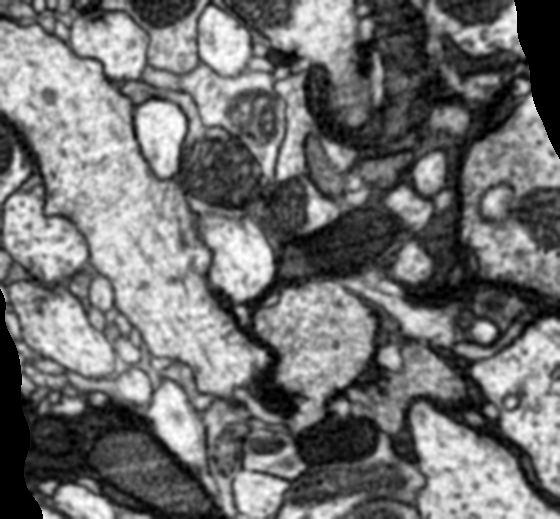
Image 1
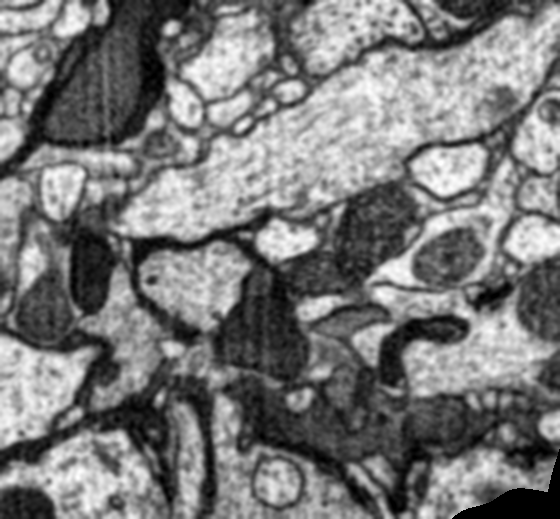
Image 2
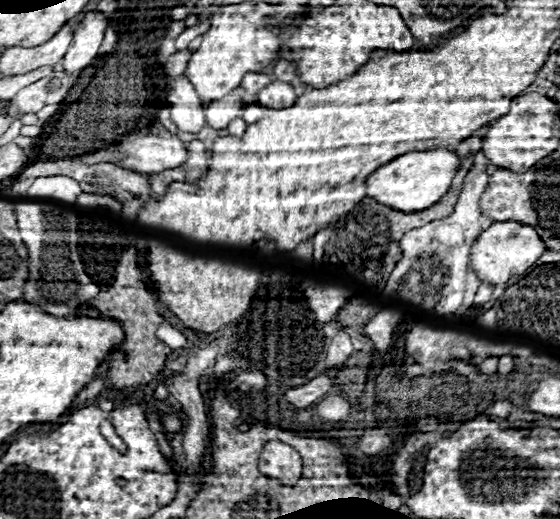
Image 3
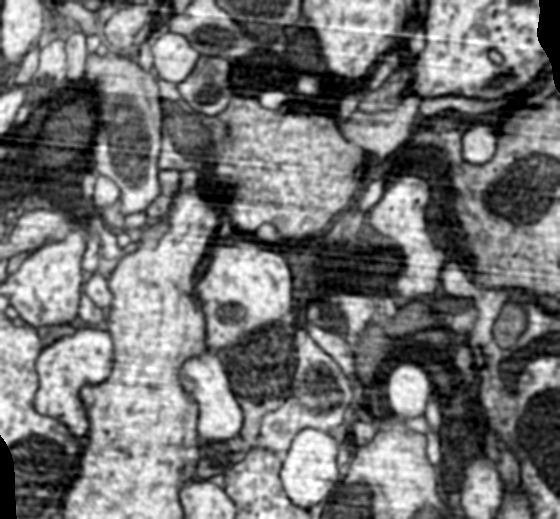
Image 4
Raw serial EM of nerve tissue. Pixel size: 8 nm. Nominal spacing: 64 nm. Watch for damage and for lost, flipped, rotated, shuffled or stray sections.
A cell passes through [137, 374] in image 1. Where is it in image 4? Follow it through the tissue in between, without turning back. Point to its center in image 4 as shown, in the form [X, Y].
[106, 193]

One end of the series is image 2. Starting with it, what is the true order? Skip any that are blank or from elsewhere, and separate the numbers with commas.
2, 3, 1, 4

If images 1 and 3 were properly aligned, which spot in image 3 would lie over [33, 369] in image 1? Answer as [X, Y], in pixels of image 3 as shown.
[208, 4]

